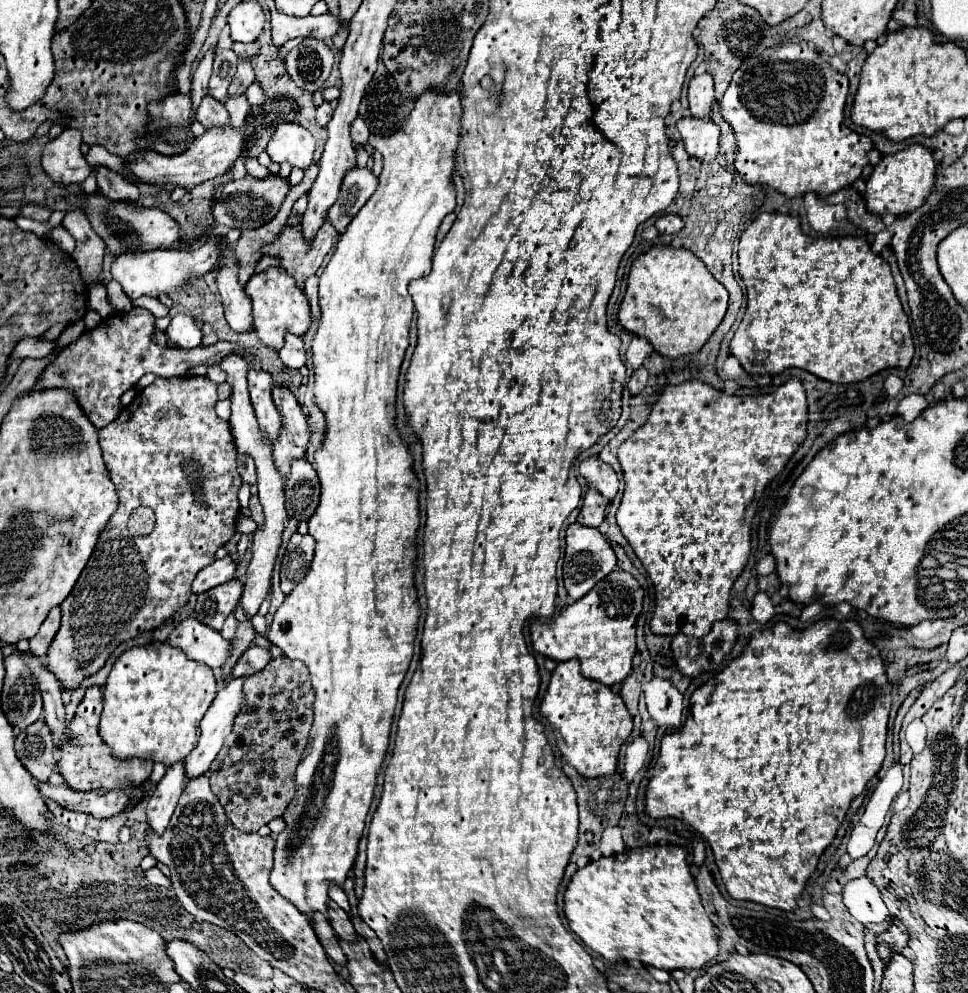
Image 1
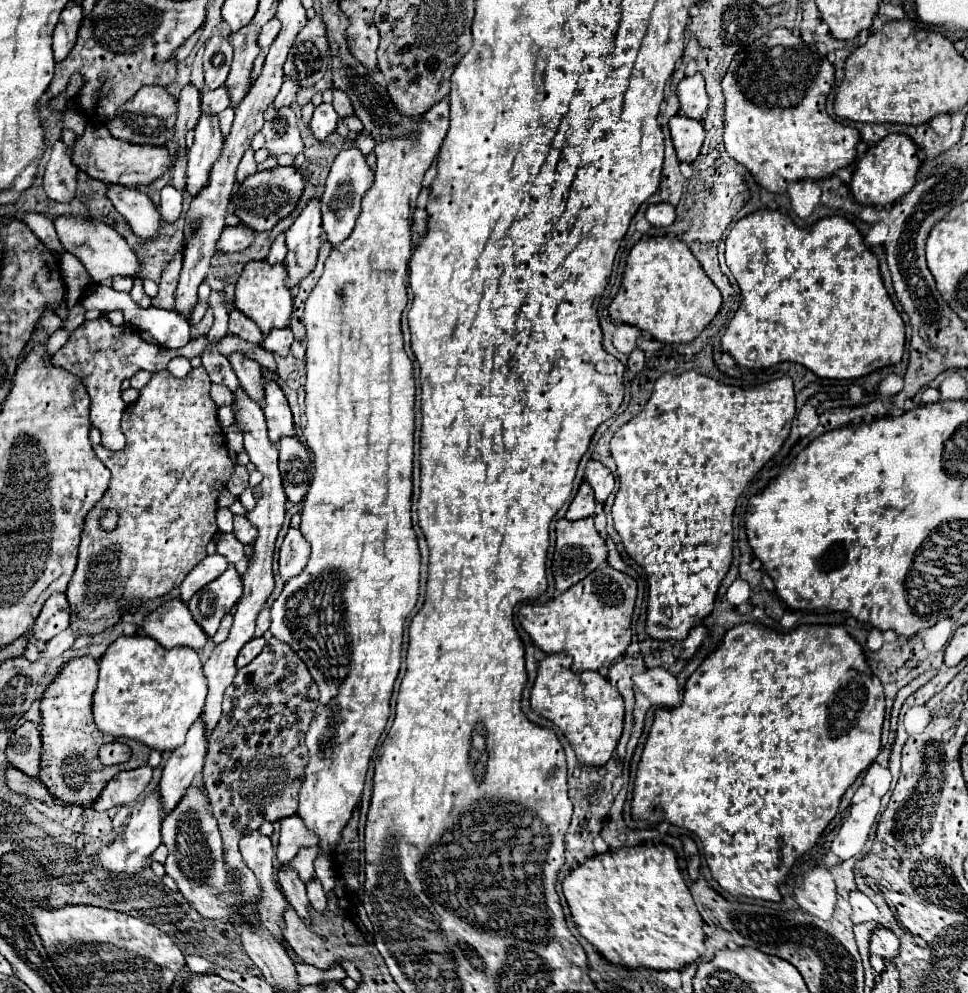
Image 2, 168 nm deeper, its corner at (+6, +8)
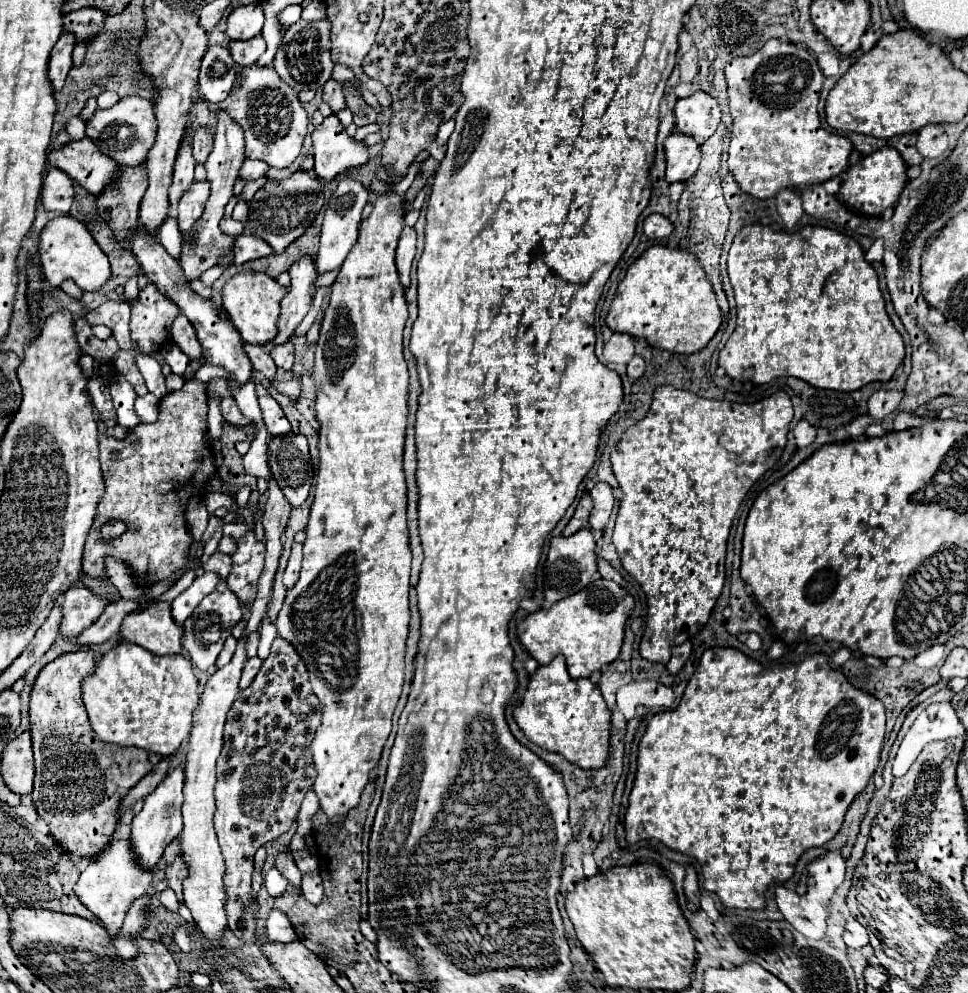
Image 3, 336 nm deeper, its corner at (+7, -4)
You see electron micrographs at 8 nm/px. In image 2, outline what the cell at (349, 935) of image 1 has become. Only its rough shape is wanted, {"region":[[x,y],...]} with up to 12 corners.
{"region":[[320,879],[308,881],[308,899],[312,907],[326,911],[326,894]]}

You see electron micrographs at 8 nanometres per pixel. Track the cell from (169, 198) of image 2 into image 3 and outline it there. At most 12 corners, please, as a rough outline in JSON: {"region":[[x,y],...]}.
{"region":[[175,217],[159,227],[159,243],[173,259],[181,251],[181,231]]}

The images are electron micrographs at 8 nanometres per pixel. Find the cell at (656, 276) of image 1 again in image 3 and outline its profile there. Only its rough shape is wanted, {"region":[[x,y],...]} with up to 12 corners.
{"region":[[653,245],[605,321],[665,351],[701,351],[721,309],[691,253]]}

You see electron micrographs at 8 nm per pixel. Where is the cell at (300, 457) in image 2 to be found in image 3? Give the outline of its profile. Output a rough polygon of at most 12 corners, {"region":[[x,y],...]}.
{"region":[[307,439],[269,441],[269,465],[287,501],[303,505],[313,481]]}

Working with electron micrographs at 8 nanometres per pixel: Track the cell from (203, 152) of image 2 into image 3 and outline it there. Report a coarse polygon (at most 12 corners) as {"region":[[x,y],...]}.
{"region":[[193,181],[177,207],[177,223],[187,237],[211,193],[209,181]]}

